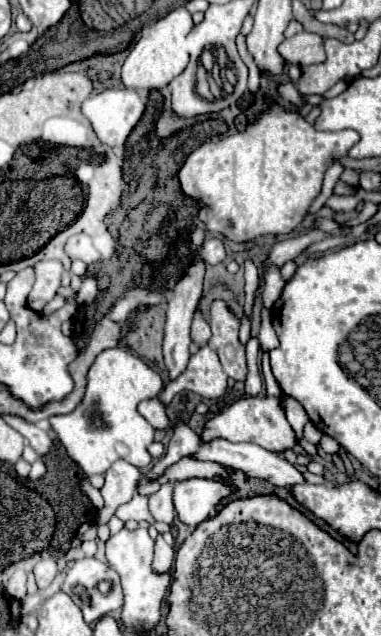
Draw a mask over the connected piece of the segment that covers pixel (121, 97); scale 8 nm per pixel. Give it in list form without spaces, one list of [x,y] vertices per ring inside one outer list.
[[[106,89],[84,101],[82,113],[92,123],[102,143],[122,147],[144,113],[144,103],[134,89]]]

